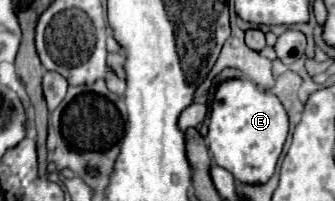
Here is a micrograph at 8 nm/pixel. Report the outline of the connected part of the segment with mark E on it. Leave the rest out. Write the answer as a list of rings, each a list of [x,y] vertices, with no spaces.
[[[238,78],[222,82],[216,90],[208,120],[208,148],[218,166],[234,174],[238,182],[266,182],[276,168],[288,136],[288,116],[280,100],[256,88],[254,82]]]

